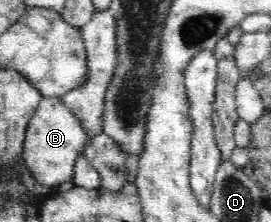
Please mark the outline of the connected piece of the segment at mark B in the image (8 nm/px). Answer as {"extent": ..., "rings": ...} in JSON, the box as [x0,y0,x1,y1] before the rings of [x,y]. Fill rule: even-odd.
{"extent":[23,97,87,190],"rings":[[[43,97],[26,126],[23,157],[34,178],[40,184],[56,190],[63,182],[72,180],[75,162],[87,144],[87,130],[81,120],[66,106],[63,97]]]}

